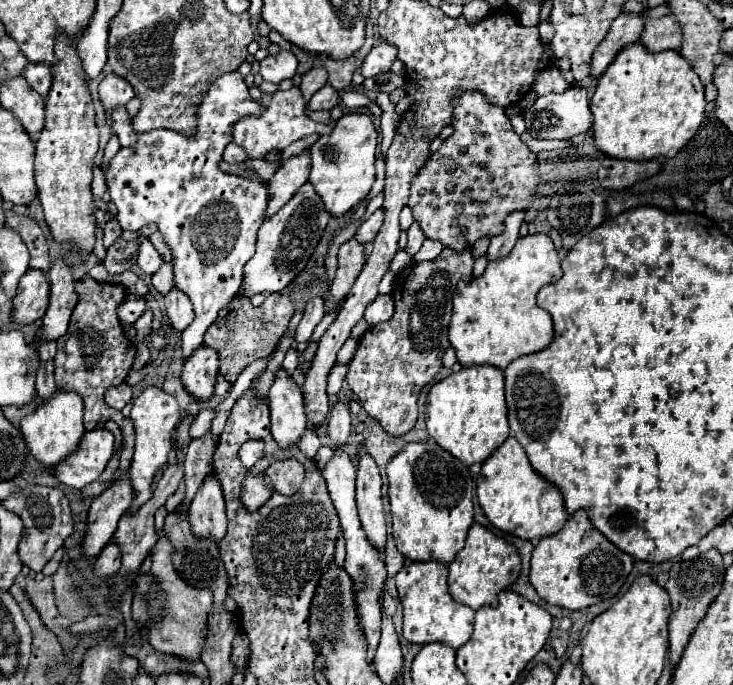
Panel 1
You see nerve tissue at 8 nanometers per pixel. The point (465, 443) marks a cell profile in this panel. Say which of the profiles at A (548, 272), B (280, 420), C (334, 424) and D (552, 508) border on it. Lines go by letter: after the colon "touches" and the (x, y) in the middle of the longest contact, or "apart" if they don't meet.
A: touches (484, 364)
B: apart
C: apart
D: touches (496, 448)

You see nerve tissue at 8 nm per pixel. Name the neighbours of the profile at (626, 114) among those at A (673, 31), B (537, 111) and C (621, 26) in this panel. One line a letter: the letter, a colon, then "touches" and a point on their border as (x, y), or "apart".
A: touches (658, 51)
B: touches (590, 114)
C: touches (616, 55)

